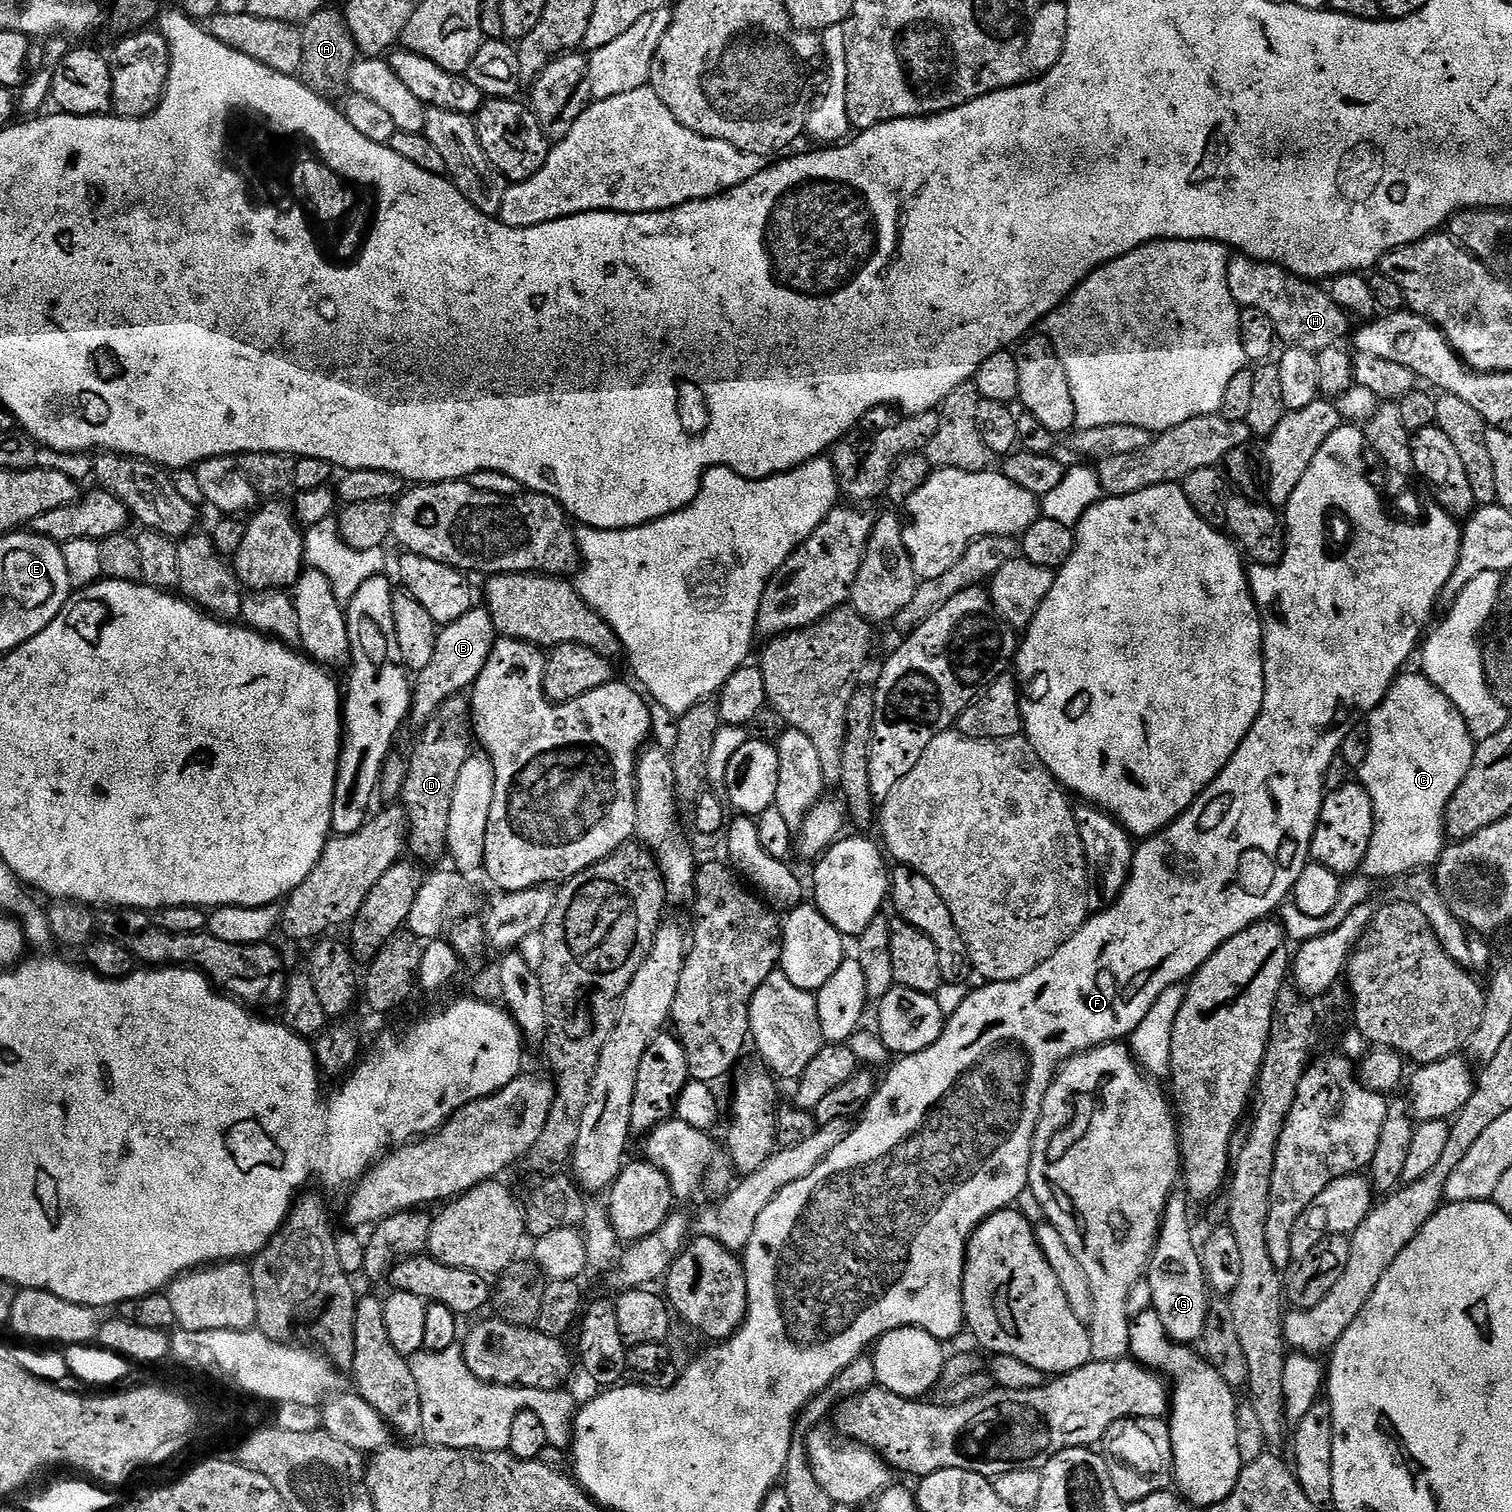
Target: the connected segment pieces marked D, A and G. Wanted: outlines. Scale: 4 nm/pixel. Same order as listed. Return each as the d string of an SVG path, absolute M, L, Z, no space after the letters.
M463 695L452 696L423 725L420 741L412 756L407 757L406 782L399 799L408 816L407 851L417 861L436 860L445 855L450 830L450 802L454 802L454 786L458 786L458 774L466 766L470 755L468 747L474 744L472 706Z
M329 6L318 10L302 24L302 62L298 78L314 94L332 102L349 91L351 70L358 61L358 49L354 38L348 33L348 23L339 7Z
M1173 1191L1164 1208L1164 1221L1148 1263L1146 1279L1153 1291L1152 1308L1162 1318L1163 1328L1176 1343L1192 1344L1203 1337L1208 1317L1210 1289L1204 1278L1200 1250L1192 1241L1192 1220L1188 1217L1190 1201L1183 1191Z

